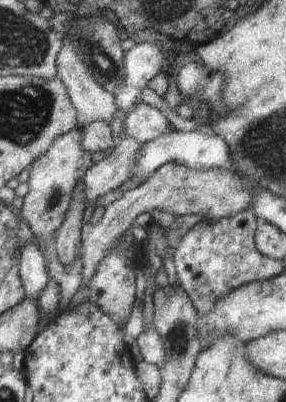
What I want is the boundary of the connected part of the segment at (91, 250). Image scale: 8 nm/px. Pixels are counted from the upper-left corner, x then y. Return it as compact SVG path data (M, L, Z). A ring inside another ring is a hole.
M169 163L161 169L157 169L157 173L151 175L148 182L126 191L119 200L108 204L98 223L84 225L82 230L83 284L62 313L83 306L89 301L90 284L99 272L101 263L115 249L118 249L122 236L131 229L131 225L139 215L147 212L150 214L155 209L159 209L174 217L201 215L207 219L216 219L229 217L237 211L249 210L251 207L249 203L251 203L251 195L249 195L245 181L241 181L238 175L231 175L223 169L197 171L197 169L179 165L179 163Z

